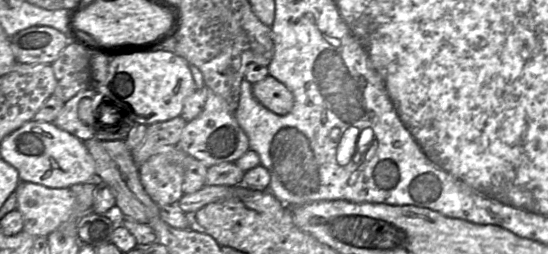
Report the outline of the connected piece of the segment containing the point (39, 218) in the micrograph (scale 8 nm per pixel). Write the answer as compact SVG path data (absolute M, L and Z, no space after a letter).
M21 181L16 188L17 208L23 218L23 231L34 237L48 237L68 220L76 197L70 188L48 188Z

